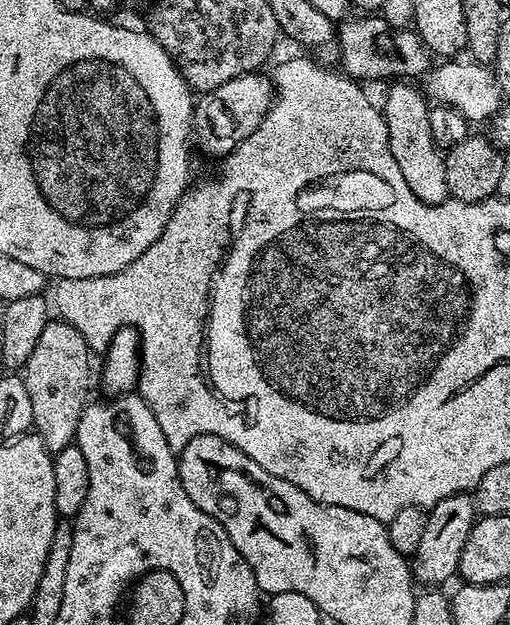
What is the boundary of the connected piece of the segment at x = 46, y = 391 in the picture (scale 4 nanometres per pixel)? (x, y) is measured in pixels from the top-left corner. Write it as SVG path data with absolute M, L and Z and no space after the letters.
M54 318L44 326L44 334L40 334L32 358L28 358L21 373L32 402L33 431L52 454L75 443L82 411L88 403L86 395L90 392L90 359L92 353L80 330L67 320Z

